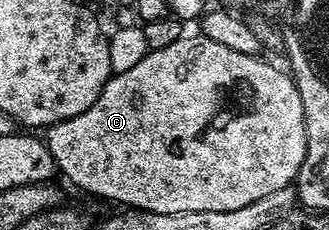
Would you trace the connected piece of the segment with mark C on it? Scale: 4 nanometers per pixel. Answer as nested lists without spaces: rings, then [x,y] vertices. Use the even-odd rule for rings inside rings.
[[[193,33],[185,34],[174,45],[166,45],[166,49],[149,51],[134,69],[126,69],[126,73],[115,73],[108,80],[98,101],[86,109],[86,113],[78,113],[78,117],[70,117],[66,121],[54,124],[47,128],[46,142],[50,153],[54,157],[59,174],[65,175],[76,187],[81,187],[84,191],[89,191],[92,195],[101,195],[104,199],[113,199],[116,203],[124,203],[125,208],[138,211],[153,211],[154,213],[204,213],[204,207],[212,207],[212,199],[208,199],[208,205],[204,205],[206,198],[204,187],[212,189],[242,189],[246,185],[247,201],[258,201],[261,197],[268,196],[278,189],[289,186],[295,180],[298,169],[306,157],[306,125],[304,124],[304,110],[302,109],[302,97],[298,97],[296,81],[287,70],[275,67],[272,63],[267,63],[264,57],[247,55],[246,53],[234,53],[234,49],[226,49],[226,45],[218,45],[218,41],[210,41],[204,35]]]

